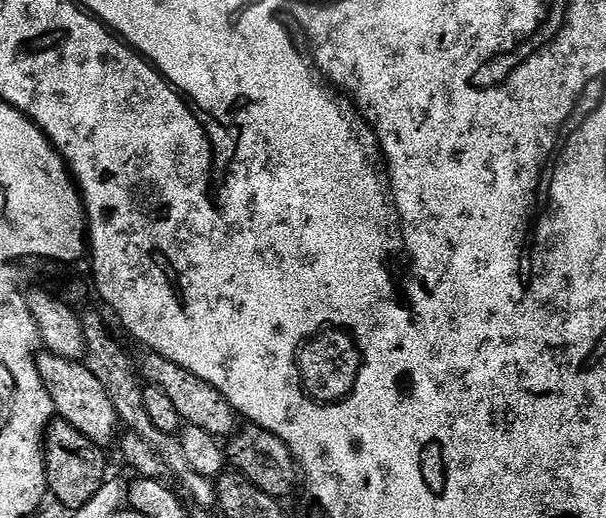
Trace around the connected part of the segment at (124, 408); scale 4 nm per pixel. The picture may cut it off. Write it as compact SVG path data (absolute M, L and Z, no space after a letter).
M87 322L84 330L86 332L85 365L94 374L96 381L100 381L100 385L104 385L108 397L112 397L112 405L116 409L121 426L127 432L140 436L157 453L167 468L175 467L176 470L185 472L187 465L182 443L175 436L160 433L160 429L156 429L156 425L152 425L147 411L144 410L144 401L142 400L144 383L135 364L134 367L130 364L129 357L122 352L121 345L112 336L102 335L100 324Z

